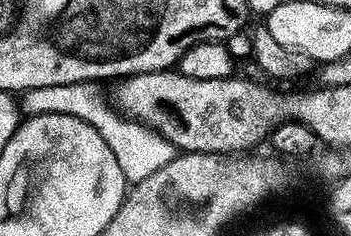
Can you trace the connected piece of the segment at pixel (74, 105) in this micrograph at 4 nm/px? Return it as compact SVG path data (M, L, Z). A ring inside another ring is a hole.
M96 83L68 84L67 86L47 86L33 88L30 92L22 92L19 96L19 107L22 117L38 116L39 114L71 114L99 130L103 142L111 146L111 154L115 154L115 162L119 162L119 170L123 170L126 181L136 182L155 174L167 162L171 162L175 149L167 138L163 138L153 129L137 123L122 114L112 103L105 104Z

